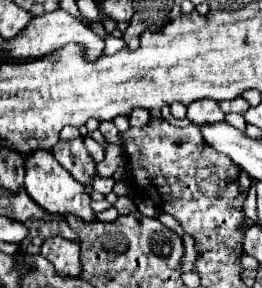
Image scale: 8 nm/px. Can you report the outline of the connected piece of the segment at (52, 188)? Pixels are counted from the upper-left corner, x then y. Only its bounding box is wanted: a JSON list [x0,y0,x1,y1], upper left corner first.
[24,150,96,222]

